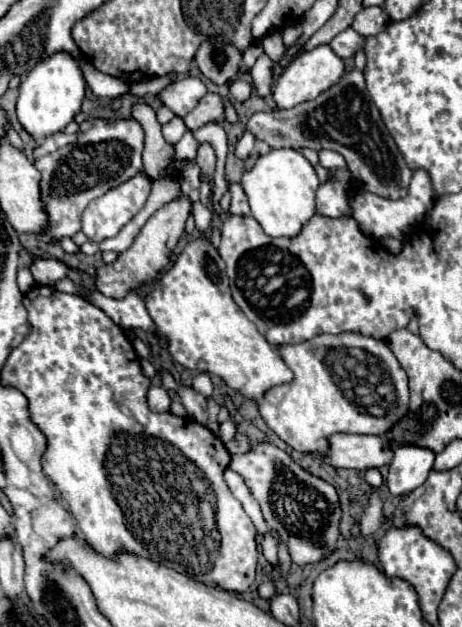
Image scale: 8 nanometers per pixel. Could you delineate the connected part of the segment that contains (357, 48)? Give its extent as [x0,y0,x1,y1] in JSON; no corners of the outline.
[331,28,365,58]

